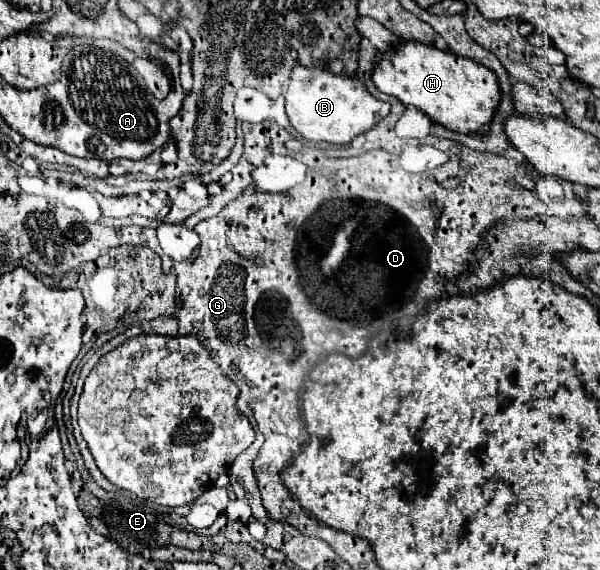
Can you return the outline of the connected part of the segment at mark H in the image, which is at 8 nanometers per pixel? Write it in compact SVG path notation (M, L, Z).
M399 41L391 51L381 53L373 67L371 79L381 93L397 97L403 105L415 105L419 111L429 115L431 121L457 133L487 133L493 111L499 103L497 77L487 67L467 57L459 57L451 51L441 51L433 45L425 45L419 41Z

